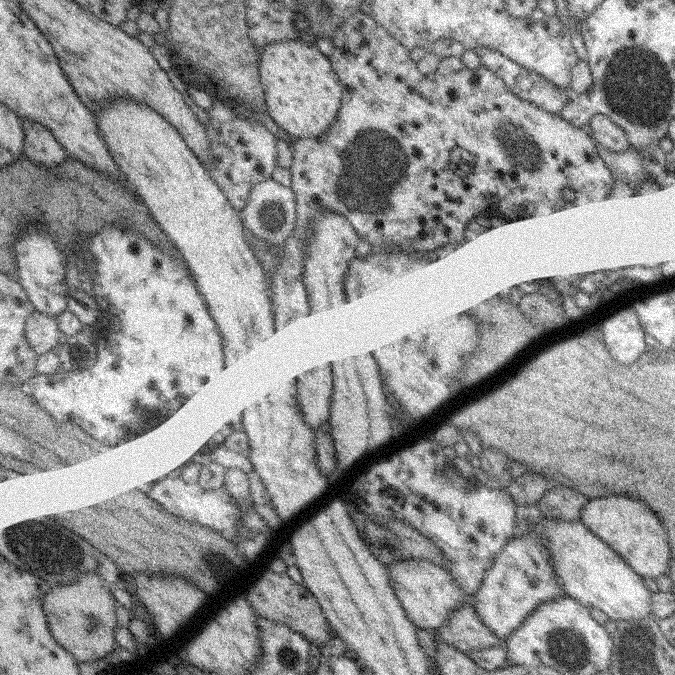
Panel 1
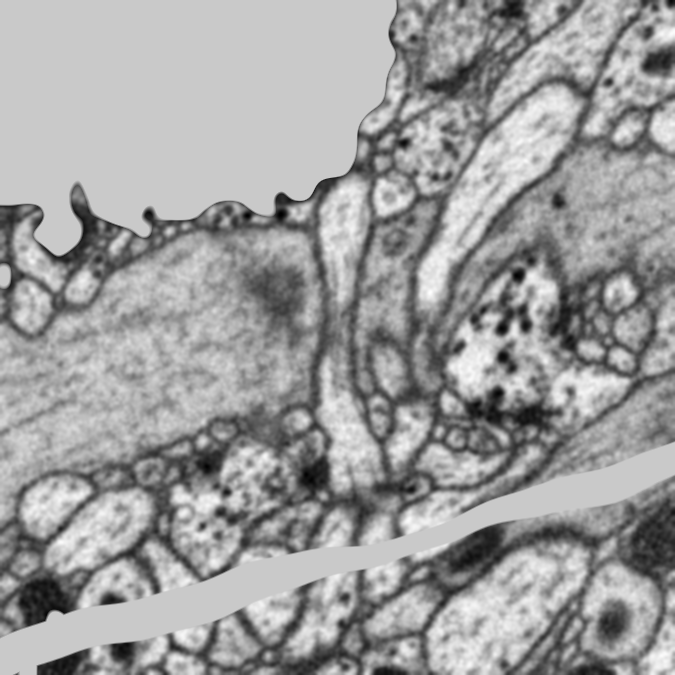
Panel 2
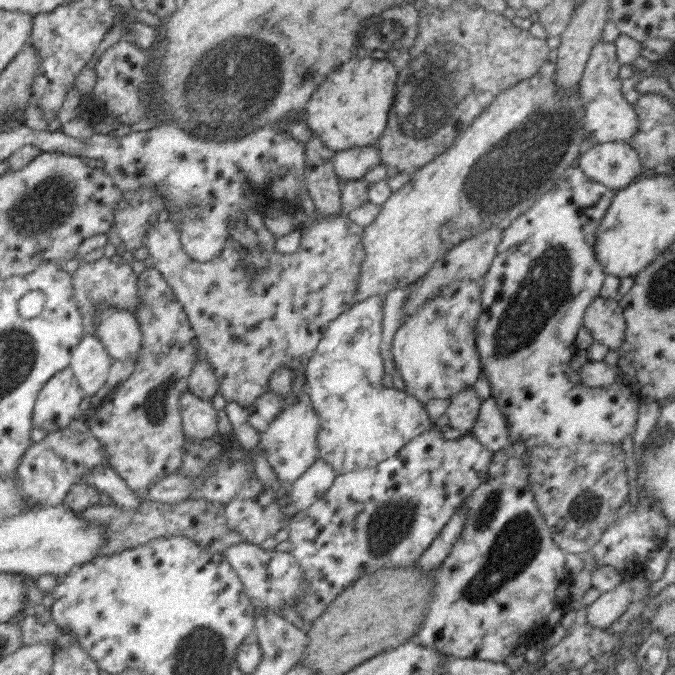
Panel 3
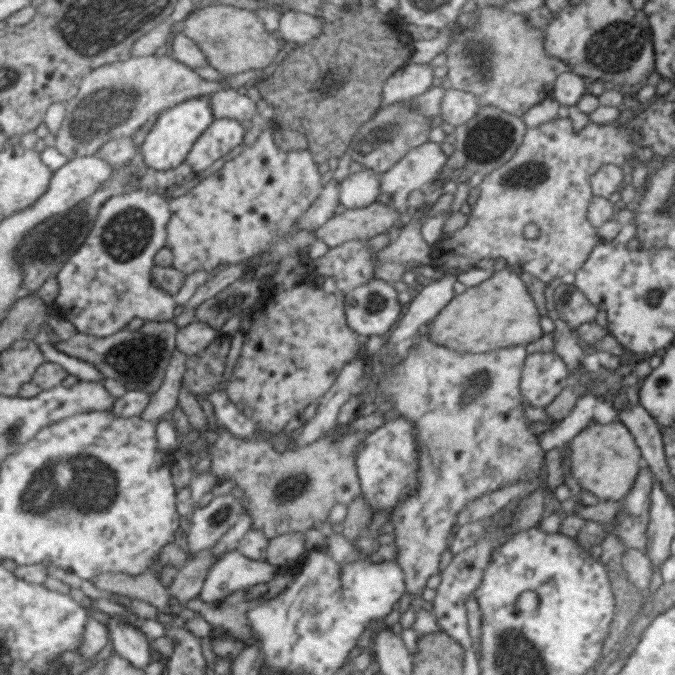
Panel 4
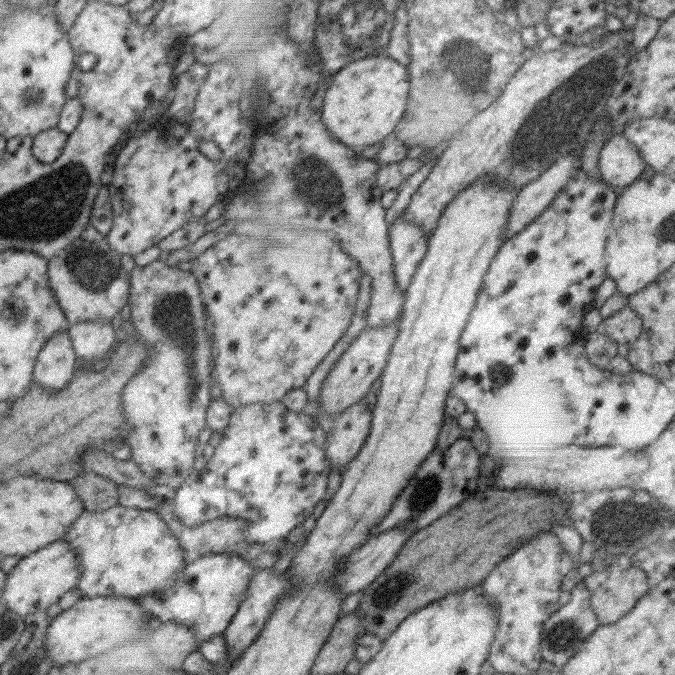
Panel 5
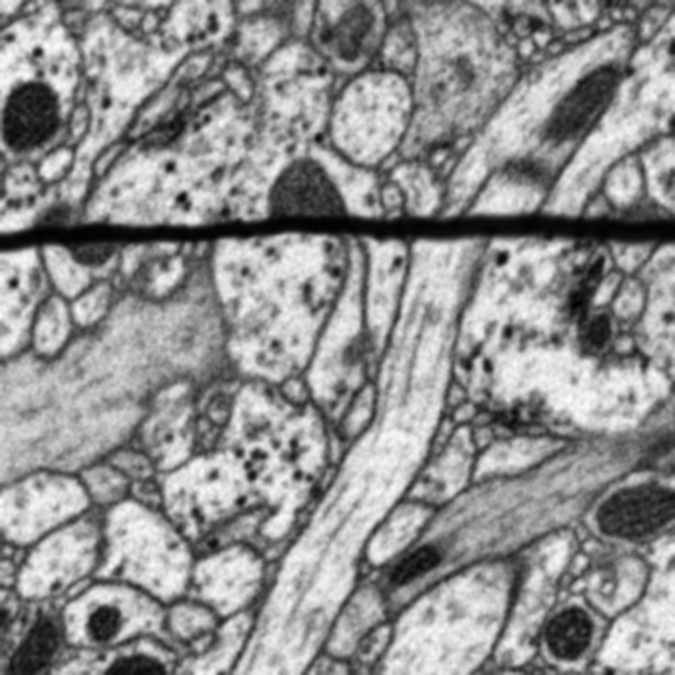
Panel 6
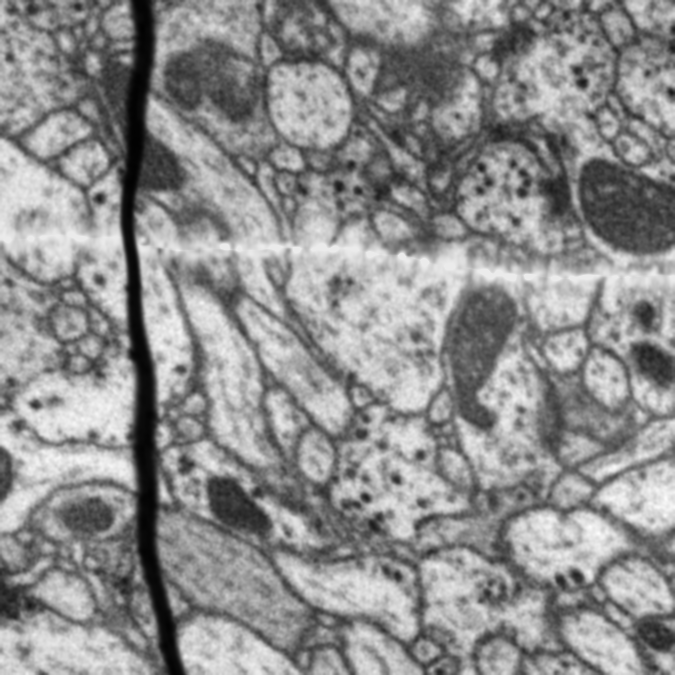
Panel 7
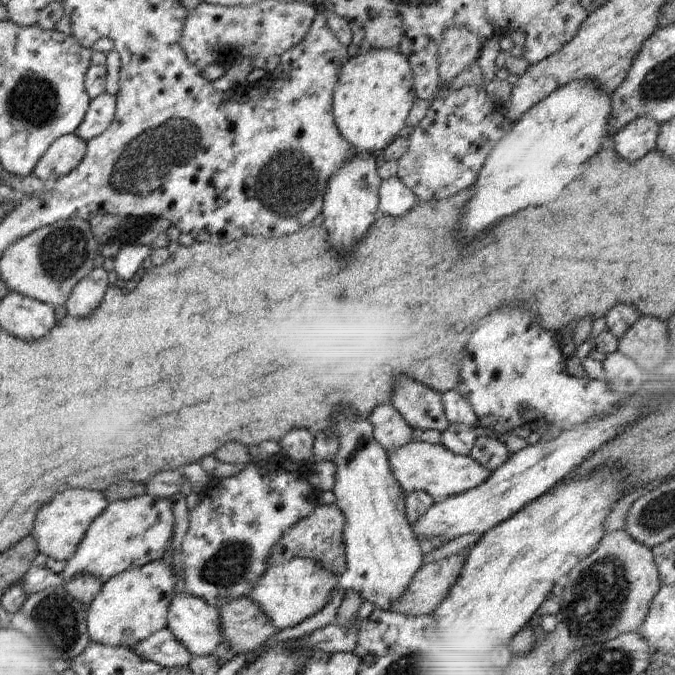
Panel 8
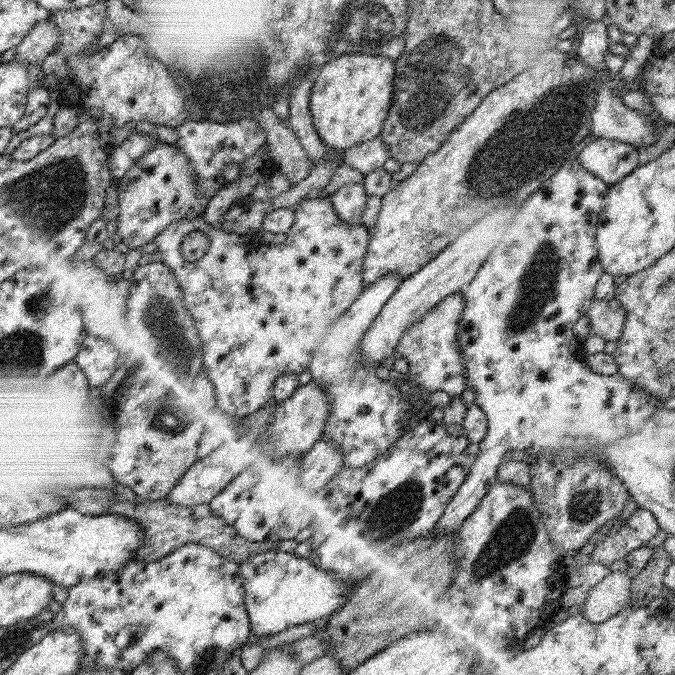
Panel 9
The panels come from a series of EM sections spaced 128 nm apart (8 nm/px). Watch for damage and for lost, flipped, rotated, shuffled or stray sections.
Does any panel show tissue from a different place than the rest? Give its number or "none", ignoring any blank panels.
4

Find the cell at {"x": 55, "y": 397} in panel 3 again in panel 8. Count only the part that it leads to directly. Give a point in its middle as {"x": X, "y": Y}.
{"x": 31, "y": 320}

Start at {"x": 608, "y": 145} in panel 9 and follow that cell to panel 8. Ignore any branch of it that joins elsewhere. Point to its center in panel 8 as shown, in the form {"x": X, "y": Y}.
{"x": 639, "y": 138}

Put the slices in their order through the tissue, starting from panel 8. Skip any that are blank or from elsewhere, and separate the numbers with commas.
8, 2, 1, 6, 5, 7, 9, 3

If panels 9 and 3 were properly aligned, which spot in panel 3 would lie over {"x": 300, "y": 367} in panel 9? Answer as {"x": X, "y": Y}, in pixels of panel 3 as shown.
{"x": 305, "y": 372}

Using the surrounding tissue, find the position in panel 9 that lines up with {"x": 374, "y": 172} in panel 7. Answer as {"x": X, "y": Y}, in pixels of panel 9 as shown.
{"x": 293, "y": 166}

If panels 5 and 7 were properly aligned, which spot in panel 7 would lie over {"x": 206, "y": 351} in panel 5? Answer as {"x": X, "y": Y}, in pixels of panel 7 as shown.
{"x": 450, "y": 352}

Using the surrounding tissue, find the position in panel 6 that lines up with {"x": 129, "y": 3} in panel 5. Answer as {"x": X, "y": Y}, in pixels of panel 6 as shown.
{"x": 129, "y": 14}

